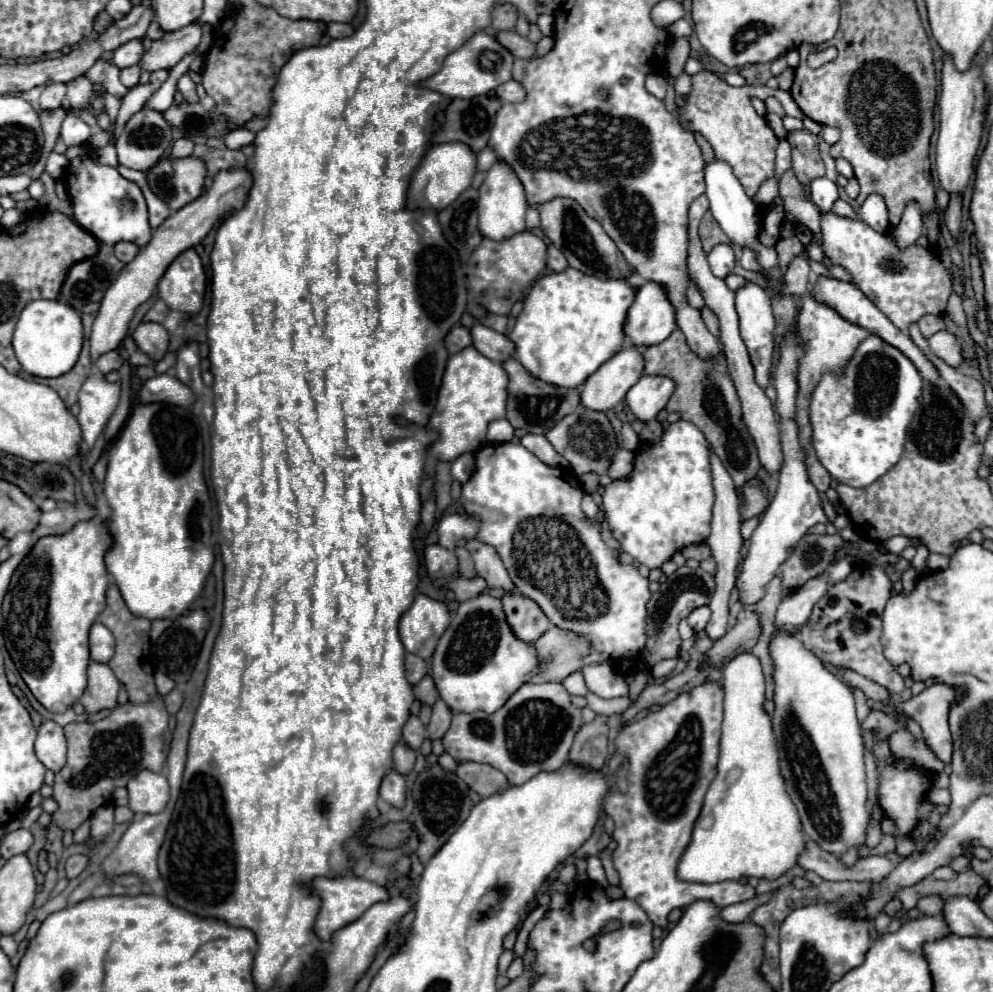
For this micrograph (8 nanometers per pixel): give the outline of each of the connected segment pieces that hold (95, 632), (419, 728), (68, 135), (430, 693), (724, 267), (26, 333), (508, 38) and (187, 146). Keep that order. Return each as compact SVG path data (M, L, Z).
M95 622L89 630L89 650L91 650L91 660L97 662L109 662L113 652L115 652L115 640L109 628L101 622Z
M411 716L403 728L403 740L405 744L409 744L413 750L419 750L423 740L425 740L425 726L421 724L421 720L417 716Z
M65 108L67 110L67 116L63 120L63 128L61 128L61 140L67 144L67 146L81 146L85 142L89 142L91 138L91 128L71 110L71 108Z
M425 676L417 686L415 686L415 696L421 704L433 706L437 702L437 688L433 688L433 680L429 676Z
M717 244L709 254L707 254L707 260L709 260L709 266L711 266L711 272L717 276L717 278L725 278L733 272L733 266L735 266L735 254L733 254L733 248L729 244Z
M33 300L23 312L13 332L13 350L27 374L39 378L57 378L67 374L81 352L83 326L77 310L57 300Z
M501 30L501 32L491 32L491 34L493 34L493 36L497 38L497 42L499 42L501 46L505 46L515 58L523 58L523 60L533 58L535 44L529 42L527 38L519 36L517 32L513 32L513 30Z
M182 137L174 142L171 151L173 159L184 158L190 156L193 152L194 143L189 139Z

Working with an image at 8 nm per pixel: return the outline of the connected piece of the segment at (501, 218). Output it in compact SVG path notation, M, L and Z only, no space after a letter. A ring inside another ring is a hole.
M495 162L493 168L485 174L485 180L479 188L479 202L477 202L477 214L479 214L479 232L481 236L489 240L507 240L509 236L515 236L517 232L525 230L525 210L527 210L525 192L521 188L521 182L505 164Z

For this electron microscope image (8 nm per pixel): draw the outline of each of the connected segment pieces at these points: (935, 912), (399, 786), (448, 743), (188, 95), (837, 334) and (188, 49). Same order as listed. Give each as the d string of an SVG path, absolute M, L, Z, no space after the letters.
M925 896L919 900L917 910L925 916L939 916L943 910L943 898L941 896Z
M391 770L383 782L381 782L381 788L379 788L379 796L393 808L403 808L405 806L405 778Z
M559 682L523 684L497 712L455 714L443 738L445 752L461 762L483 762L501 770L511 786L521 786L539 772L557 772L569 756L575 734L581 730L581 710Z
M183 74L183 76L179 78L177 88L183 92L183 98L185 98L185 100L193 100L193 102L197 102L197 94L195 94L195 82L191 80L191 76L189 76L189 74Z
M811 294L803 296L803 304L797 316L797 336L799 336L799 344L803 348L803 358L799 360L799 372L797 372L797 380L799 380L799 396L797 396L797 412L795 412L795 420L799 426L799 442L805 450L805 466L807 466L807 474L809 480L813 482L813 486L819 492L825 492L829 488L829 480L831 476L825 472L825 468L821 468L821 464L815 458L813 446L811 446L811 424L809 424L809 396L817 384L817 380L821 378L821 372L829 372L829 370L841 370L849 356L853 356L853 348L857 348L857 344L867 338L865 330L849 320L845 320L837 310L833 310L831 306L815 300Z
M193 22L177 32L167 32L161 40L155 40L149 50L141 56L141 60L135 66L121 70L121 82L127 88L137 86L141 72L155 72L161 68L171 70L183 56L191 54L203 36L203 24Z

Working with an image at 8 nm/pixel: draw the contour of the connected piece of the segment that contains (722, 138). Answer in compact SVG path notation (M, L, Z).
M699 72L691 76L693 90L687 96L687 102L677 108L679 120L685 128L697 130L713 148L719 160L725 160L739 182L743 184L749 198L755 198L761 184L775 174L775 150L777 150L777 136L769 128L767 120L755 112L751 106L751 96L761 96L767 86L729 86L719 80L713 72Z

